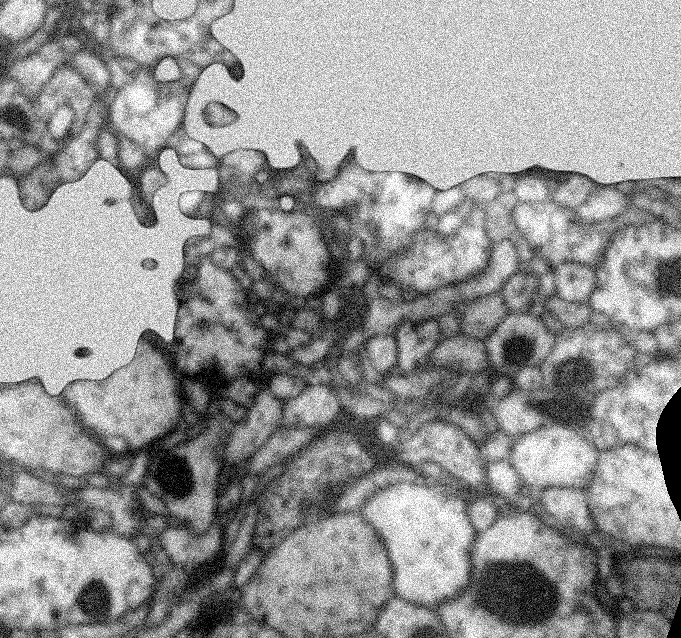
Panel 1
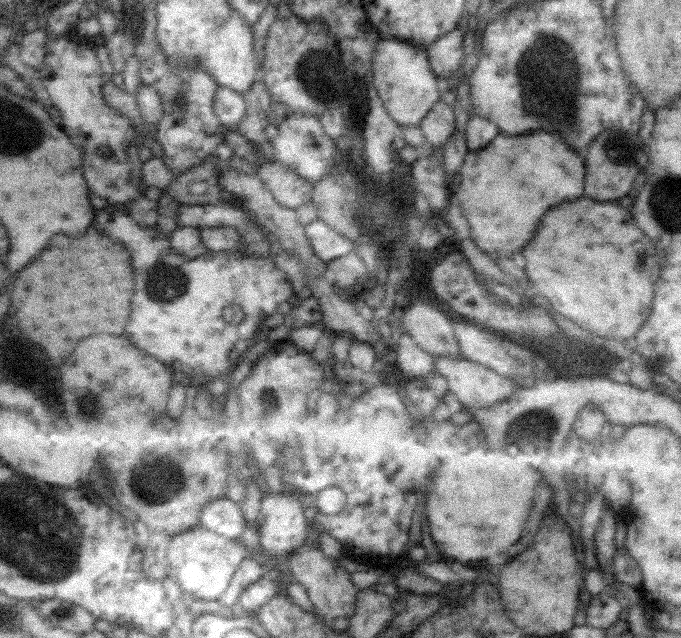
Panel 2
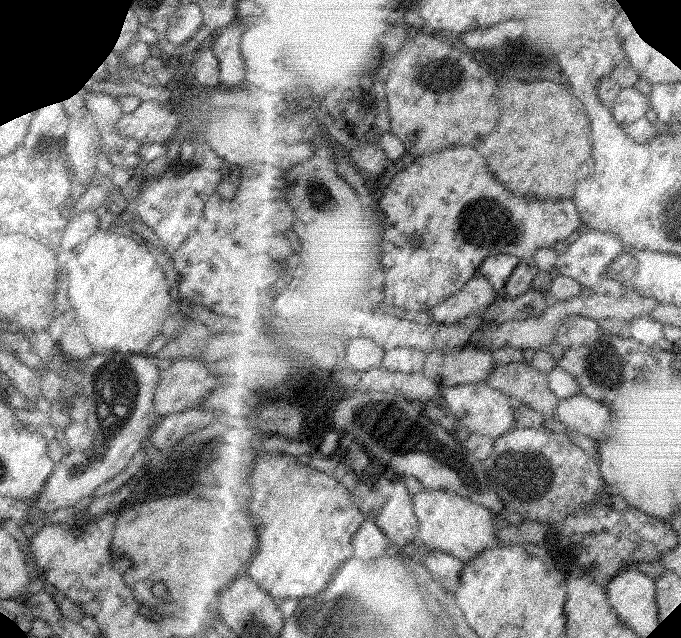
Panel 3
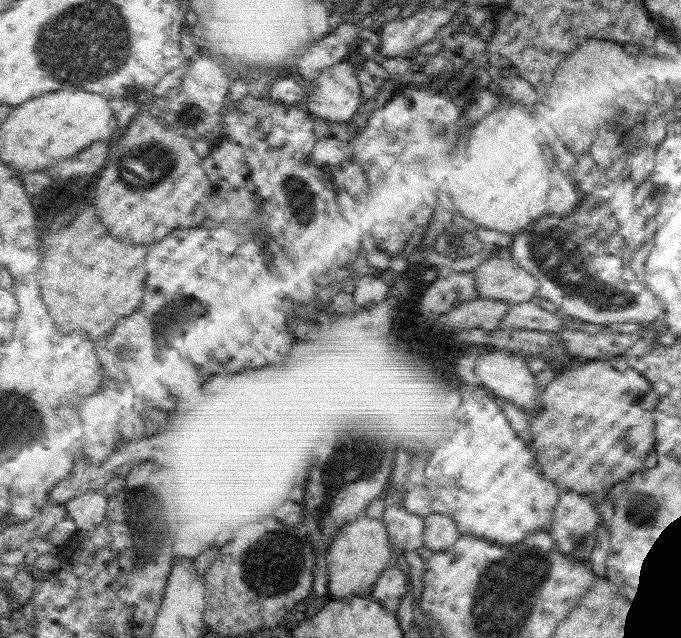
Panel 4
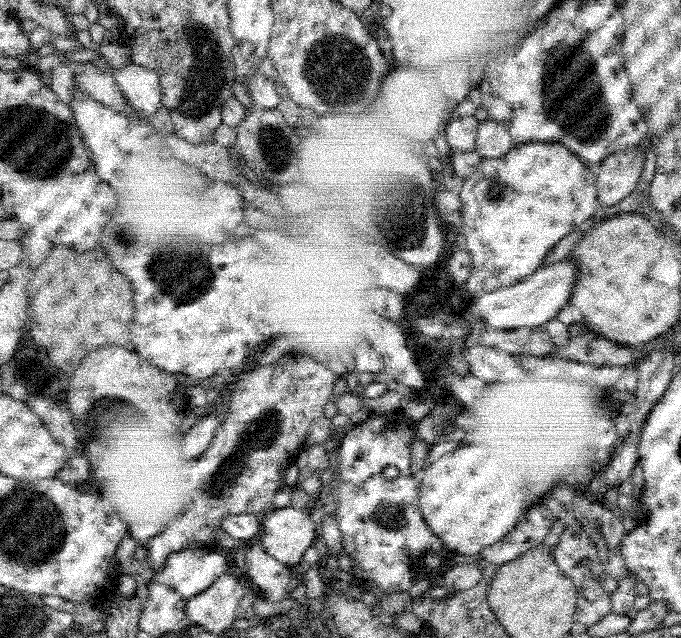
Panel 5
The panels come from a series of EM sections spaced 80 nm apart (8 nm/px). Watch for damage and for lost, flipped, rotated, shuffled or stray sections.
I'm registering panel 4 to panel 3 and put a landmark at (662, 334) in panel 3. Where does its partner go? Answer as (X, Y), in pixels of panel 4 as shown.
(78, 519)

